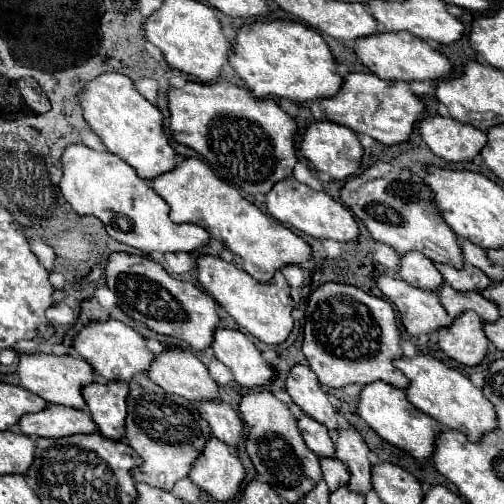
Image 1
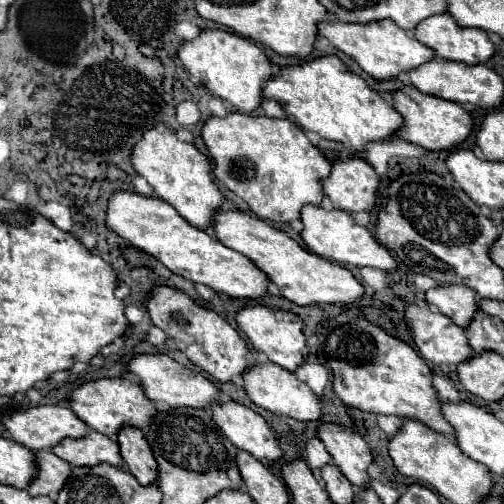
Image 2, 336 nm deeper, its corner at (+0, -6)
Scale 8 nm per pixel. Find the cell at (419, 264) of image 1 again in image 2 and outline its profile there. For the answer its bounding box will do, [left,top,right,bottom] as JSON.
[427,286,477,330]

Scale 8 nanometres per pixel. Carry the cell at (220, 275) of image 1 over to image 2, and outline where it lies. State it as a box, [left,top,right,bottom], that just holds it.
[237,306,307,372]

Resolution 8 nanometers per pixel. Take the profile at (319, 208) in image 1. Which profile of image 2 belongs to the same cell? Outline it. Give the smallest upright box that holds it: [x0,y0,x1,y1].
[301,206,397,272]

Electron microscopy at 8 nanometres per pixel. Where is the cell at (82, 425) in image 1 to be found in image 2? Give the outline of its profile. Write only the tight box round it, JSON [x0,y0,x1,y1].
[53,430,125,468]

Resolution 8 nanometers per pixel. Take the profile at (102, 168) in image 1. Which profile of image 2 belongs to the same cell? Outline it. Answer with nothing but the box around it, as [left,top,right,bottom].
[107,192,269,300]

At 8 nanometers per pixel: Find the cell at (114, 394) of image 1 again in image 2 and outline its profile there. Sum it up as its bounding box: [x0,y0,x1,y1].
[117,428,157,486]

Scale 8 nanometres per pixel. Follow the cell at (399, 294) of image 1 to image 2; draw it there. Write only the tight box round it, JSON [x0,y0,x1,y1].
[405,306,473,366]

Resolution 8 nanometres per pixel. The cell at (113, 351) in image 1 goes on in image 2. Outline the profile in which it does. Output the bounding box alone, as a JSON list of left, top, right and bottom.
[129,354,219,408]

